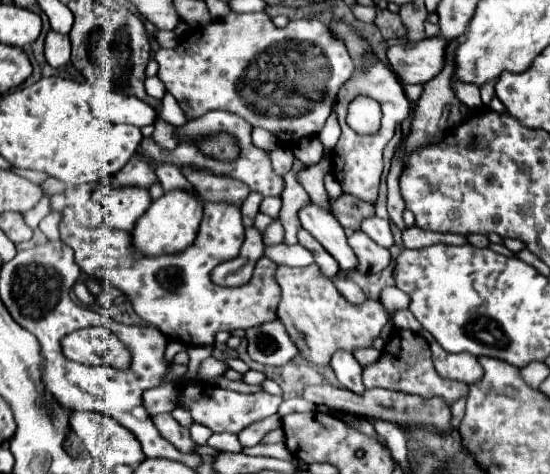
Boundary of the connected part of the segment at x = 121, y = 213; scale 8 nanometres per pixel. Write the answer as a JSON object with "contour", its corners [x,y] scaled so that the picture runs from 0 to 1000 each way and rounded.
{"contour":[[[245,395],[202,399],[202,428],[195,428],[191,416],[195,454],[187,479],[242,487],[245,466],[267,445],[271,432],[275,432],[271,399],[245,399]]]}

